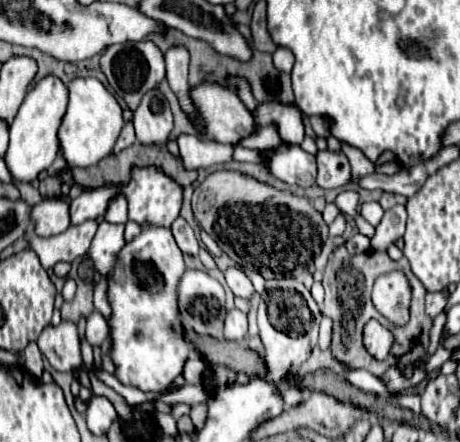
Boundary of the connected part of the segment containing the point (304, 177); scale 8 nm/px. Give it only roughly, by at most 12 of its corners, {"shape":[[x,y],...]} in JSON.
{"shape":[[286,144],[270,156],[276,178],[316,186],[316,158]]}

